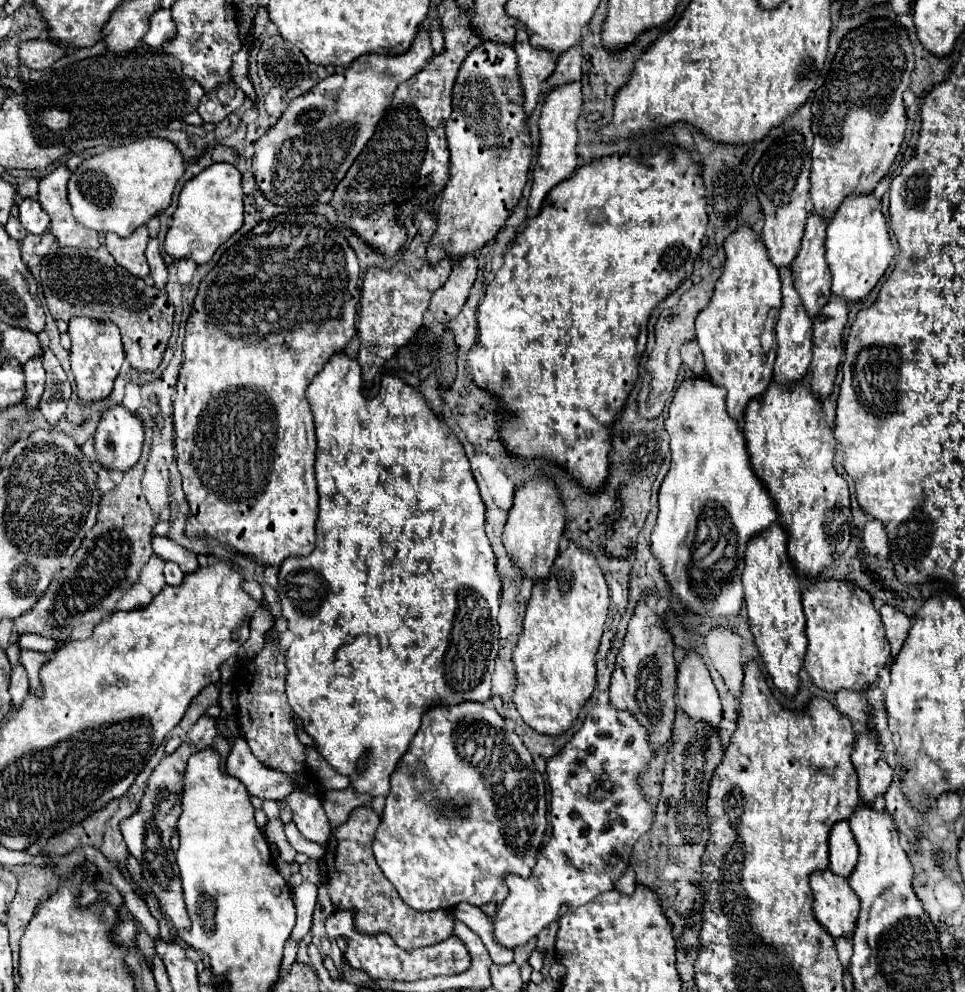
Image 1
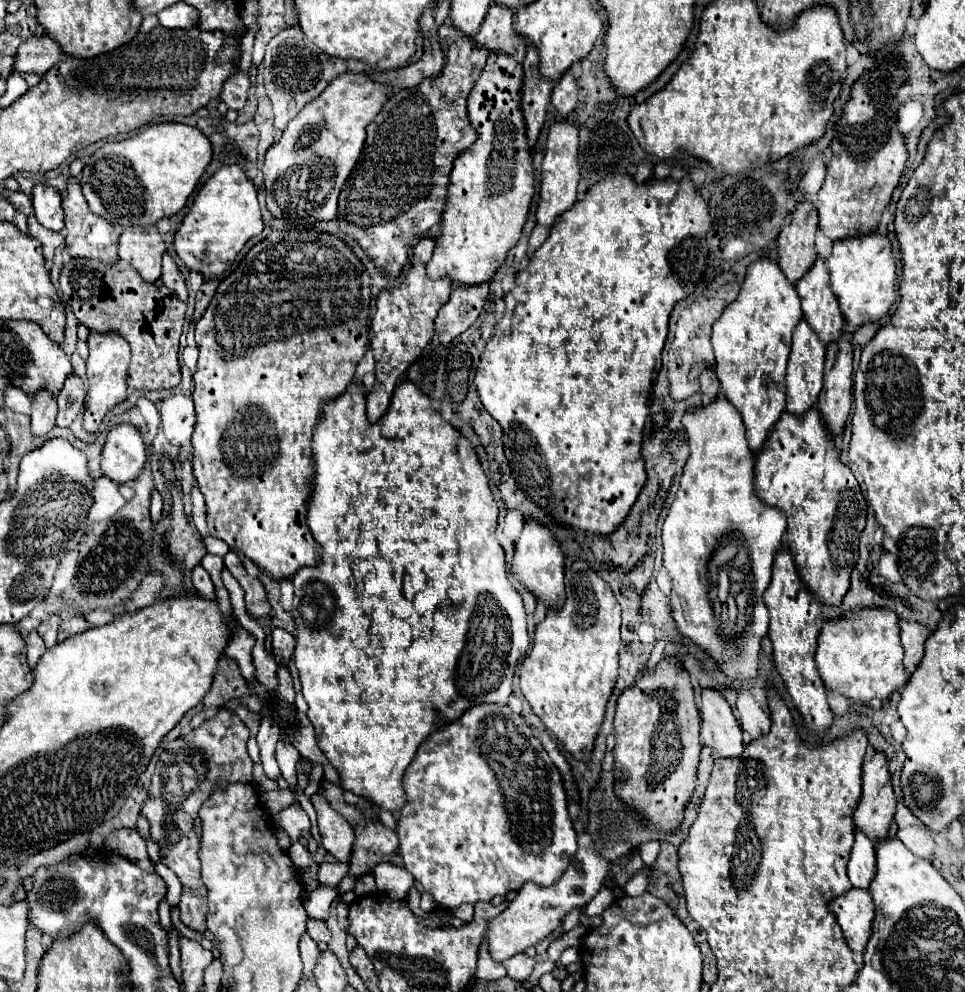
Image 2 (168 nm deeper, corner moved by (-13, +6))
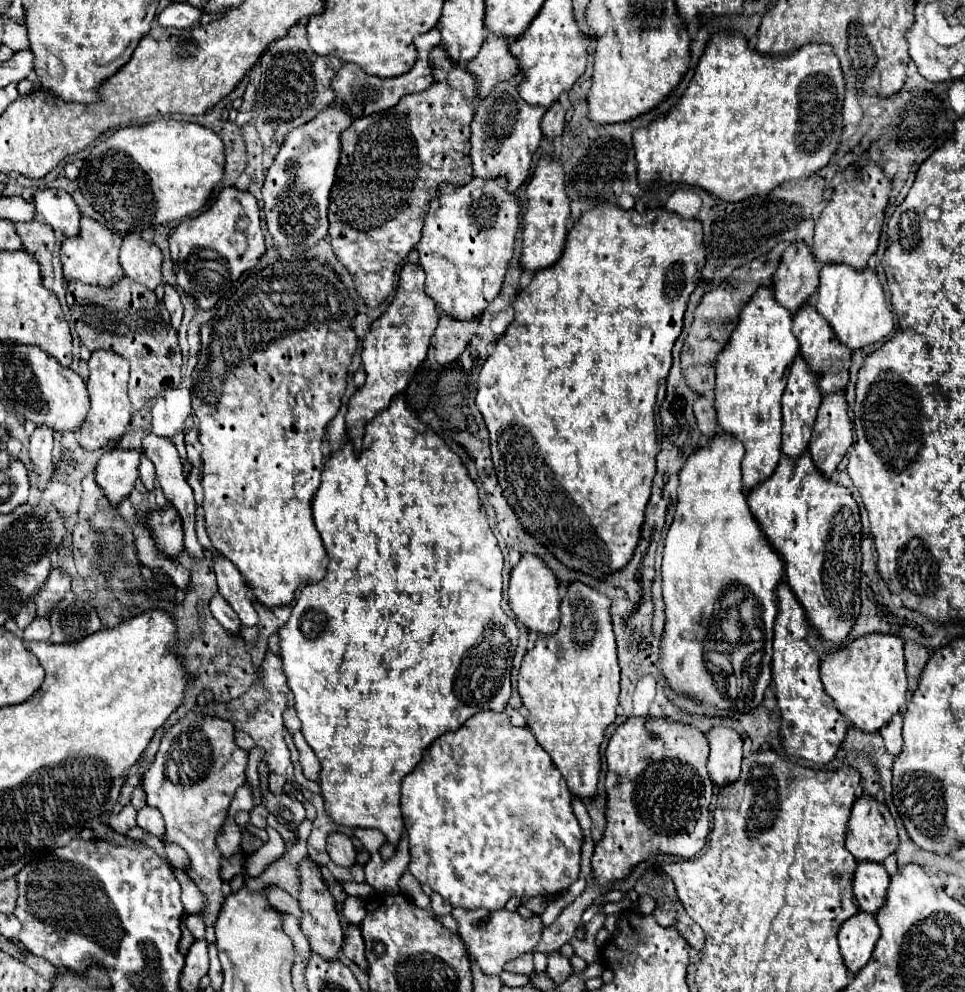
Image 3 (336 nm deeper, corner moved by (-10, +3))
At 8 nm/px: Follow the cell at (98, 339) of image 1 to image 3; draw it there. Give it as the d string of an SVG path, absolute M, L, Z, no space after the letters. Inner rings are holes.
M93 351L89 359L89 381L87 381L87 393L89 393L89 411L87 417L77 429L79 445L87 451L101 449L105 445L111 445L111 441L119 439L125 433L125 427L131 419L131 403L127 397L127 379L129 379L129 363L111 351Z

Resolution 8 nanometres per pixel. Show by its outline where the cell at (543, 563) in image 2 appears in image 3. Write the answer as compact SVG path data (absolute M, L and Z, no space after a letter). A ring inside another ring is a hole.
M523 553L515 569L511 571L511 581L509 581L509 607L511 611L519 617L519 621L531 631L537 631L541 635L555 633L559 627L559 581L553 575L553 571L547 567L547 563L535 555L535 553Z

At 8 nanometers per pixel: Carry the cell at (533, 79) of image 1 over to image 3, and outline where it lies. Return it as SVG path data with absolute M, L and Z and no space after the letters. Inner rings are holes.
M517 73L511 81L505 81L489 93L479 103L471 125L471 161L475 177L499 177L505 175L509 179L509 191L515 191L529 177L531 157L539 147L543 137L541 119L545 115L545 107L529 105L521 99L517 85L523 81L523 73Z

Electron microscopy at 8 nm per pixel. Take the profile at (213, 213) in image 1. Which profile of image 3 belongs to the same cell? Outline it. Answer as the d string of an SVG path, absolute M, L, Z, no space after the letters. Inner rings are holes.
M237 187L221 189L205 213L179 223L171 231L169 247L171 259L177 265L179 287L191 293L201 309L211 309L231 283L265 253L257 199Z

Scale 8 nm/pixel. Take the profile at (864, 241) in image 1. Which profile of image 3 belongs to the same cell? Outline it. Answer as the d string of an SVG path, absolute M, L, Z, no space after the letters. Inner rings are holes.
M827 263L821 267L817 289L817 311L829 321L839 341L851 351L885 339L893 331L893 313L887 305L883 285L871 267L855 269L843 263Z

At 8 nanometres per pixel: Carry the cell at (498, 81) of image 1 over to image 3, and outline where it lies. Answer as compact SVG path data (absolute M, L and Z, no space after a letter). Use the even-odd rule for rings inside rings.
M473 177L467 185L453 185L441 183L437 195L431 199L423 237L417 243L419 251L419 265L423 267L425 279L425 293L437 303L441 313L447 313L455 319L473 319L493 301L503 285L503 277L509 269L509 261L513 257L515 235L519 229L519 213L521 203L515 193L507 189L505 177L481 181Z

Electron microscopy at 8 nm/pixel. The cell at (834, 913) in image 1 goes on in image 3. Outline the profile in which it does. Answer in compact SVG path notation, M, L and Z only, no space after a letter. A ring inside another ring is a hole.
M857 911L841 925L839 949L849 973L857 973L869 961L877 939L879 939L879 925L873 913Z

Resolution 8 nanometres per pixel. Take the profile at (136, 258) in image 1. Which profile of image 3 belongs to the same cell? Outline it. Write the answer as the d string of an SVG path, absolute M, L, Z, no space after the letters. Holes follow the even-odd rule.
M129 233L123 237L119 261L125 275L137 283L143 283L147 289L155 291L161 283L161 249L155 243L145 241L141 235Z

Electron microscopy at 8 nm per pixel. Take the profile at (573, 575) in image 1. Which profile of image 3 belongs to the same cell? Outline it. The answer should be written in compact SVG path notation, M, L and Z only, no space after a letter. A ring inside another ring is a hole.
M575 581L567 587L565 599L561 601L561 625L557 633L543 635L537 639L535 647L525 653L517 691L523 705L529 711L529 731L541 743L541 747L551 755L553 763L565 777L569 791L581 799L593 797L599 781L599 747L605 735L605 727L615 721L617 697L619 697L619 663L617 663L617 643L611 621L613 601L599 593L595 587Z

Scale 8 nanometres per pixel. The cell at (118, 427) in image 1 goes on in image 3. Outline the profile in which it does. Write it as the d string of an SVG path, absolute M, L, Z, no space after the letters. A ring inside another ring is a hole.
M113 447L99 459L95 479L111 503L117 505L131 493L139 477L139 459L141 451L123 447Z

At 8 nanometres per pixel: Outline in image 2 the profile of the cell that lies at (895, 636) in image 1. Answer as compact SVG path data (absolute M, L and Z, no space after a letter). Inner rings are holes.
M900 620L900 636L902 636L904 652L906 652L904 666L906 666L908 674L912 674L916 670L916 666L920 664L920 660L924 656L924 642L926 642L928 634L930 632L922 624Z

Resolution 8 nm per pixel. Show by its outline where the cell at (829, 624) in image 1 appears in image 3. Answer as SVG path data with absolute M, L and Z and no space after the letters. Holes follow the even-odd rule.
M869 633L847 647L829 651L819 667L823 687L835 701L843 717L847 717L857 729L873 733L891 721L891 717L905 707L907 677L903 641L897 635Z

